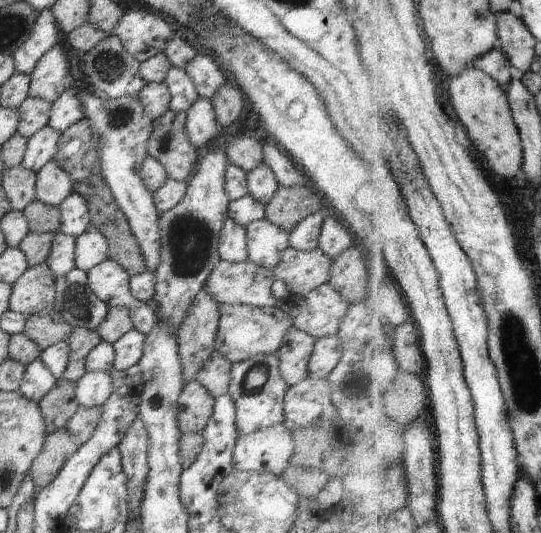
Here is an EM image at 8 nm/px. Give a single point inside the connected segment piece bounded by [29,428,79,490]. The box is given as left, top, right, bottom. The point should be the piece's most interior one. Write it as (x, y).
(59, 447)

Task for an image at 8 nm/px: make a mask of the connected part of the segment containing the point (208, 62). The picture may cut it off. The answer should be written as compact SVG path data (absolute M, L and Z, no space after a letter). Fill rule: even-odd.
M196 55L187 65L185 72L194 84L196 93L203 98L212 99L215 96L216 90L224 85L224 80L228 80L222 72L224 69L219 65L219 62L212 55Z

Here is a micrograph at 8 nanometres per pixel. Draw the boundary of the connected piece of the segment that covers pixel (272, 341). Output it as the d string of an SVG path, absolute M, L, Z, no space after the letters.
M219 304L220 323L215 351L230 363L250 361L257 355L274 355L283 346L286 334L293 326L292 318L277 307L259 308L247 305Z

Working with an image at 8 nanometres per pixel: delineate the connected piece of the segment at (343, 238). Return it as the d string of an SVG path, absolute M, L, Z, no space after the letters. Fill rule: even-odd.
M324 218L319 235L319 248L332 260L343 254L355 243L353 234L338 218Z

